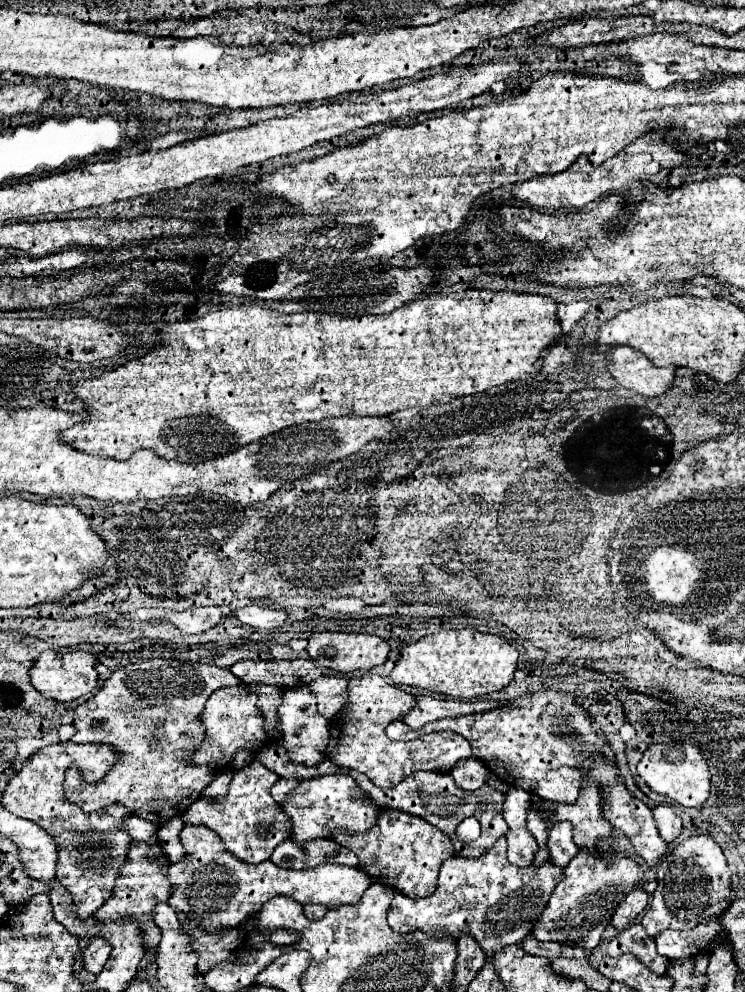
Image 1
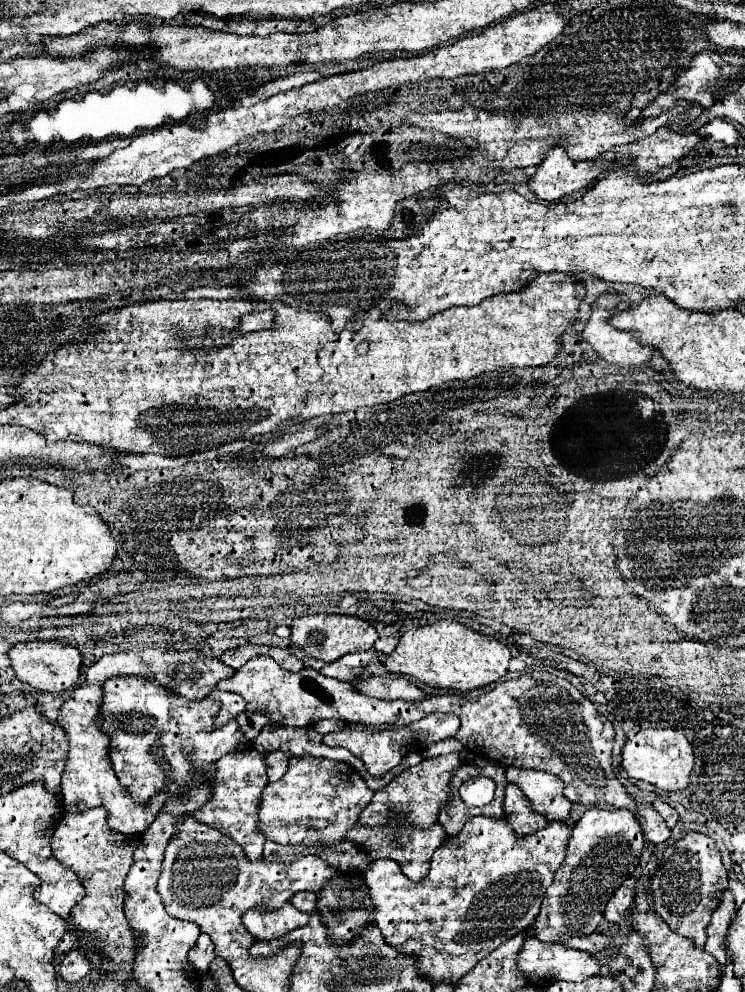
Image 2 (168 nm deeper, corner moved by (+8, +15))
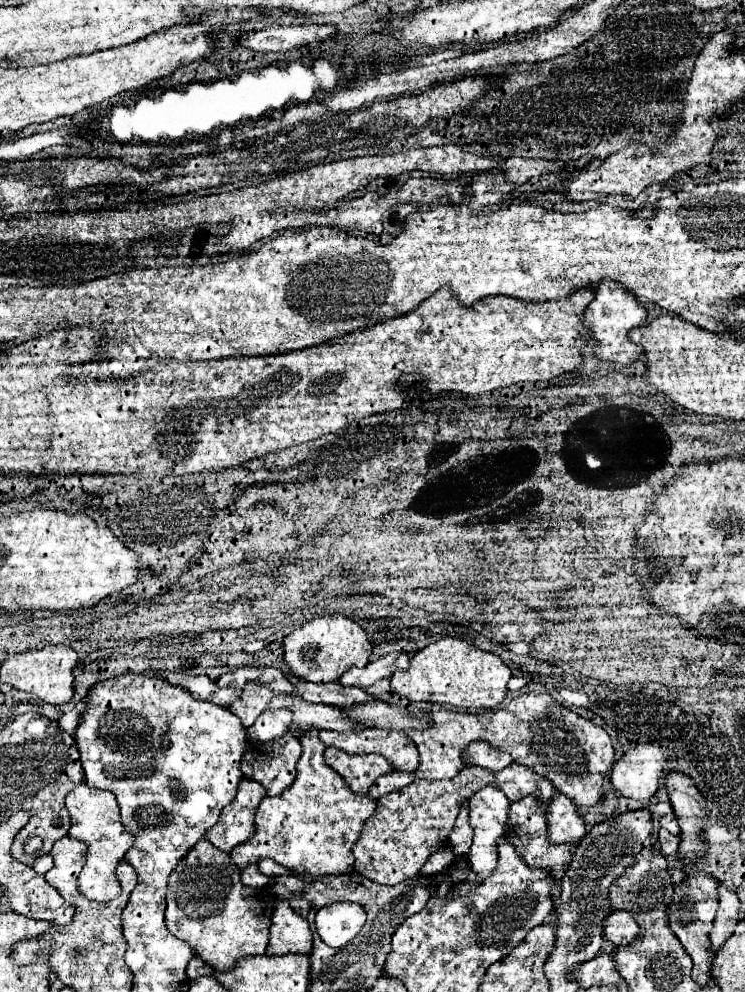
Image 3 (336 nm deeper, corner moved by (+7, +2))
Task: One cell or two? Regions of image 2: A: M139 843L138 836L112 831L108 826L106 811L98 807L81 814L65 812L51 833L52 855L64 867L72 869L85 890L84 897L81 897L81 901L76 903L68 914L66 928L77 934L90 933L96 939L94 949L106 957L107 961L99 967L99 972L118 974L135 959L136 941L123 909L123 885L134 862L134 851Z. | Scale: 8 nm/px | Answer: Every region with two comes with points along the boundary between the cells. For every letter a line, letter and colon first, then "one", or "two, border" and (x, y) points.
A: one

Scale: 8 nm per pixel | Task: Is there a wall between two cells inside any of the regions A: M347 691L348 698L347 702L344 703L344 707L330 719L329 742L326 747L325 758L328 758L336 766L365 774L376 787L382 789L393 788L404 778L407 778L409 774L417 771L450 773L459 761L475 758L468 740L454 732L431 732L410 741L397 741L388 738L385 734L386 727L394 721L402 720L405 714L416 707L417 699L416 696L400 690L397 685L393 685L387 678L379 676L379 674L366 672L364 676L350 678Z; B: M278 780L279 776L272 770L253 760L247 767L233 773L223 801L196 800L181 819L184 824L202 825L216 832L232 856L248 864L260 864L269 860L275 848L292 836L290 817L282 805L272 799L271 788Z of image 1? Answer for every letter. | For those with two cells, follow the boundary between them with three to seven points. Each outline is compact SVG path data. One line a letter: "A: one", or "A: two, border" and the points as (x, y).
A: one
B: one

